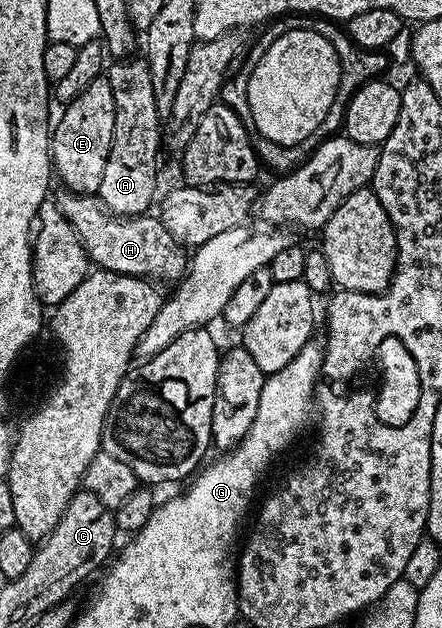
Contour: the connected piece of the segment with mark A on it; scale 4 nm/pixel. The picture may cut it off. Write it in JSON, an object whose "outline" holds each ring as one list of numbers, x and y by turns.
{"outline":[[122,58,107,71,111,93,115,93,115,129,111,137,111,153,96,196,106,211,118,217,143,215,150,210,153,194,157,191,157,154,163,151,163,133,158,130,161,116,155,109,151,69,144,58,133,58]]}

